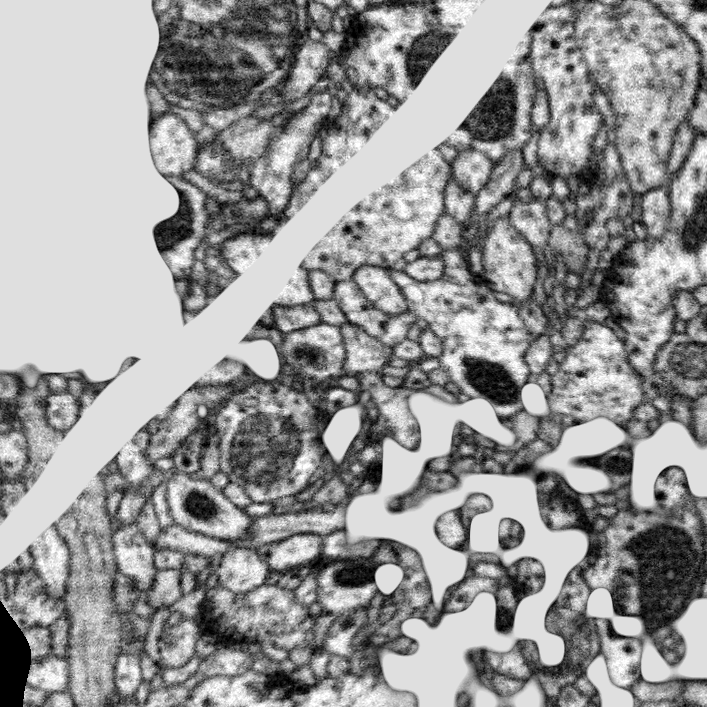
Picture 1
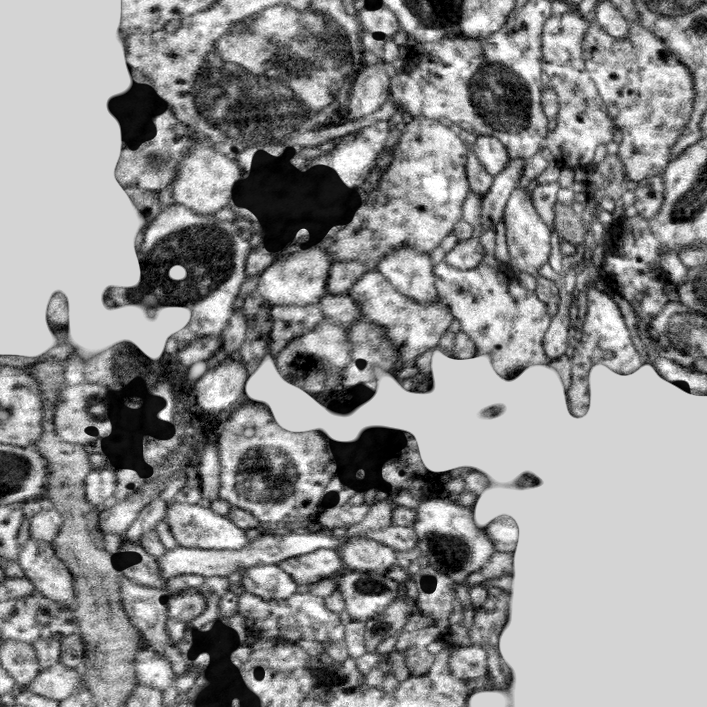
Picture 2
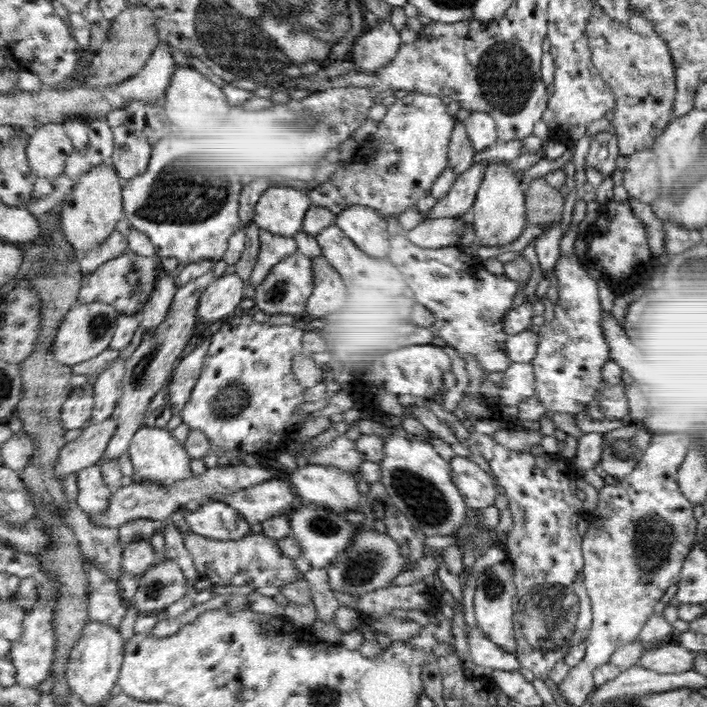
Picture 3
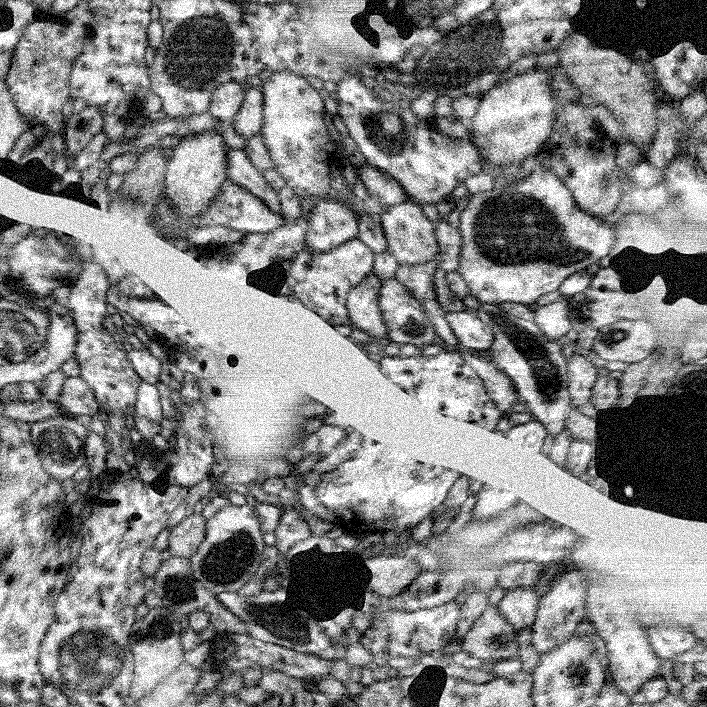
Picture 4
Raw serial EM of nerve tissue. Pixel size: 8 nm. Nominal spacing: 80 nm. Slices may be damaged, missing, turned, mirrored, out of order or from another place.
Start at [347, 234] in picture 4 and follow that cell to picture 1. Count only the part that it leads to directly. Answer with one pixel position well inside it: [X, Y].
[376, 283]

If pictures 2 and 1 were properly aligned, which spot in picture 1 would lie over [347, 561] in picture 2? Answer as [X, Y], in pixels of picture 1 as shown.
[323, 548]

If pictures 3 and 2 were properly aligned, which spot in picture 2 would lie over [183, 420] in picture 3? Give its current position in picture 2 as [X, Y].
[217, 497]

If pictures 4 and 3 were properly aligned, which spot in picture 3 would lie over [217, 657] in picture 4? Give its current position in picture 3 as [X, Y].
[440, 609]

